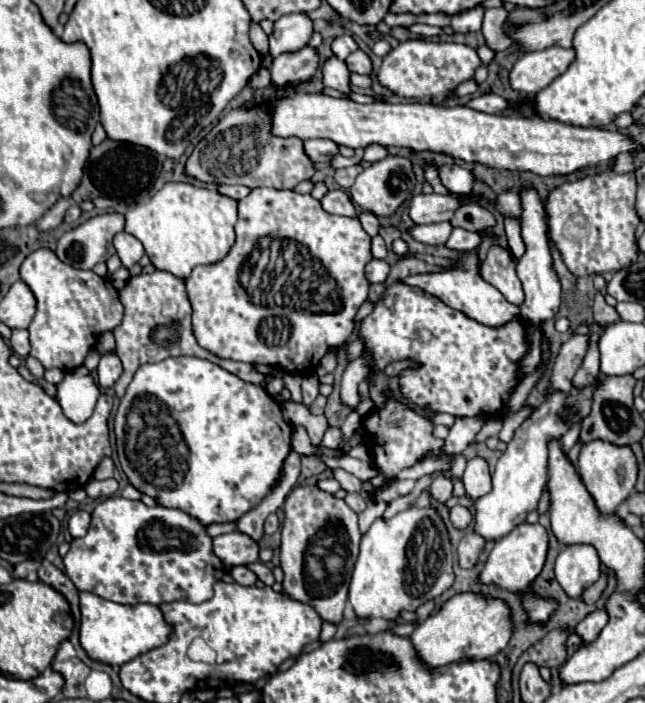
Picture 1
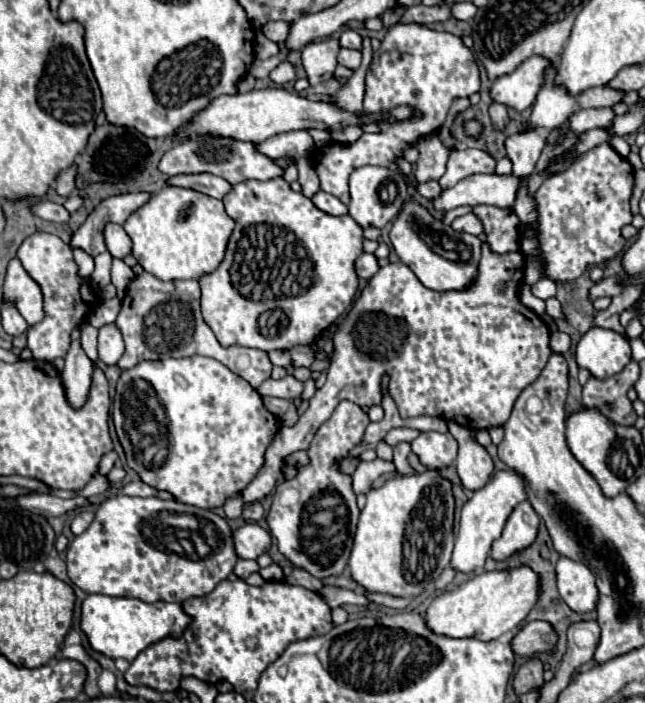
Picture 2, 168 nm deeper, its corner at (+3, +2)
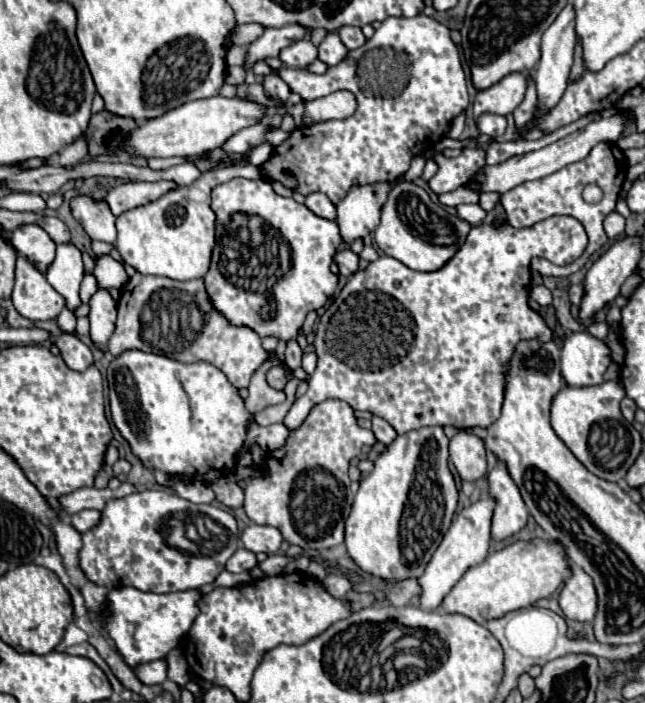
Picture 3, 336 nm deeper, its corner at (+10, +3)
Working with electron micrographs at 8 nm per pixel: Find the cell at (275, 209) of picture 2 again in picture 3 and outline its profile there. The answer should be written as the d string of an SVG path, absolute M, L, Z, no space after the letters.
M235 177L211 191L211 209L217 215L215 221L215 249L211 269L205 275L209 297L233 325L247 325L261 337L275 335L283 341L295 339L297 329L303 325L305 315L325 305L335 293L339 277L331 273L333 255L341 245L339 227L335 221L317 217L305 205L295 199L281 197L273 191L265 179L249 181Z

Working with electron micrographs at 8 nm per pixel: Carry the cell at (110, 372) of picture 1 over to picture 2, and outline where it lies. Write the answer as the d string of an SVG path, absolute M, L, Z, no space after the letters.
M114 324L100 328L98 336L98 356L106 366L114 366L124 354L124 340Z

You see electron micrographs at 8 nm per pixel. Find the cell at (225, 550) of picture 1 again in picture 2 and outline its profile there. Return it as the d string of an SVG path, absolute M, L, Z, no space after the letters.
M244 524L232 532L234 550L238 558L256 560L260 554L268 552L272 544L272 536L260 528L260 524Z

